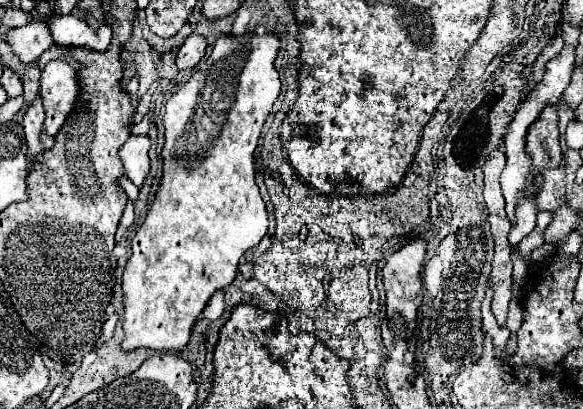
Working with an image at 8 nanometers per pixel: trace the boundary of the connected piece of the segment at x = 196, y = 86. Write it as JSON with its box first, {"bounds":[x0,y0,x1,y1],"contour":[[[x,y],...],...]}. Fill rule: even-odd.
{"bounds":[121,34,281,352],"contour":[[[243,34],[243,36],[219,36],[209,58],[201,64],[203,68],[197,70],[189,82],[183,84],[181,90],[177,90],[167,106],[165,106],[165,116],[163,116],[163,126],[165,126],[165,146],[163,146],[163,178],[157,190],[157,198],[151,204],[145,222],[141,224],[141,228],[137,230],[135,238],[131,240],[131,258],[127,260],[125,272],[123,272],[123,342],[121,342],[121,350],[131,352],[137,348],[151,348],[151,350],[159,350],[159,352],[177,352],[181,348],[185,348],[185,344],[189,342],[189,334],[191,334],[191,326],[195,324],[197,316],[203,312],[203,308],[207,306],[209,298],[217,292],[217,290],[225,290],[233,278],[235,278],[235,270],[239,264],[239,258],[245,254],[245,250],[249,250],[251,246],[257,246],[261,242],[261,238],[267,234],[267,226],[269,226],[269,214],[265,210],[265,202],[259,194],[259,188],[255,184],[255,168],[253,168],[253,152],[257,148],[257,140],[261,134],[261,126],[267,120],[271,106],[275,102],[275,98],[279,96],[281,84],[279,84],[279,74],[273,66],[273,60],[277,56],[279,50],[279,36],[275,34]]]}

